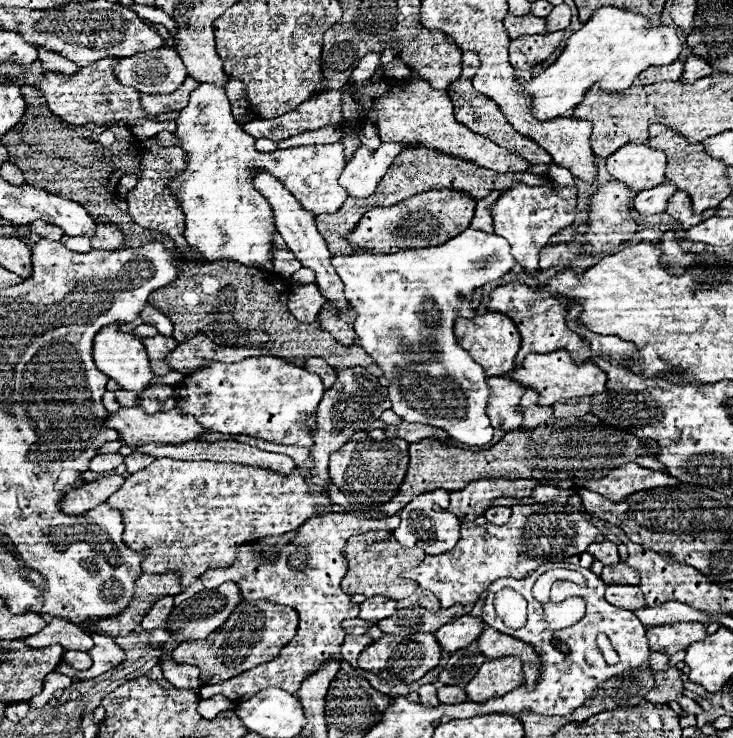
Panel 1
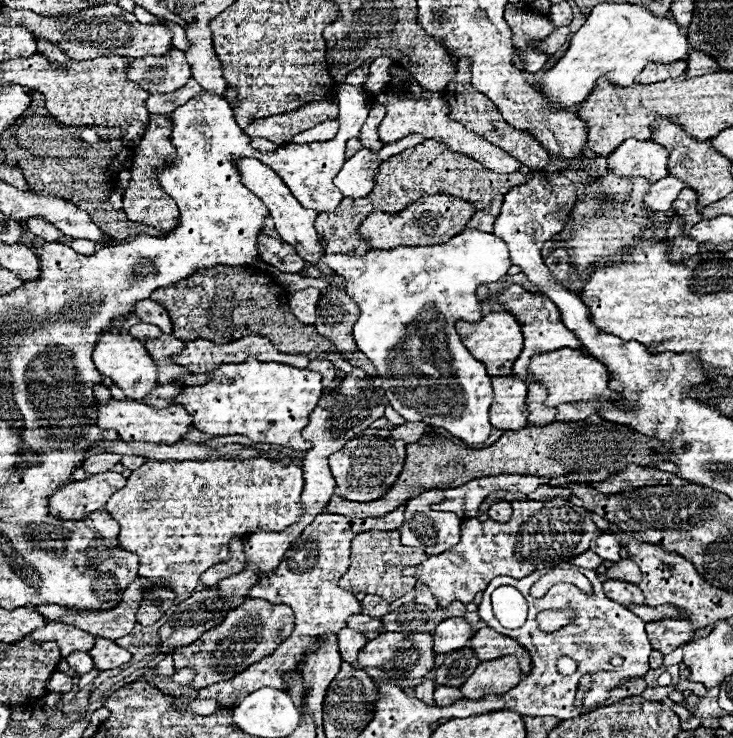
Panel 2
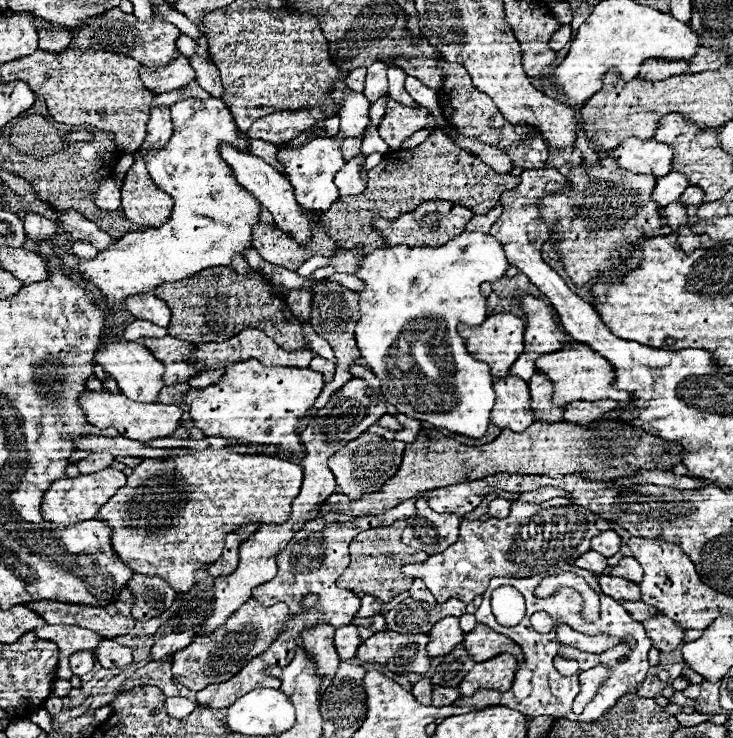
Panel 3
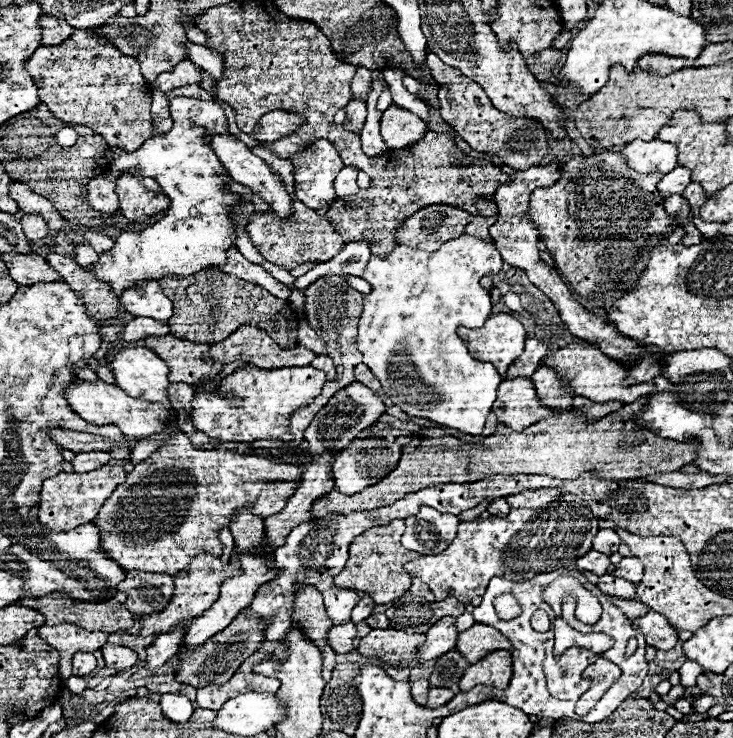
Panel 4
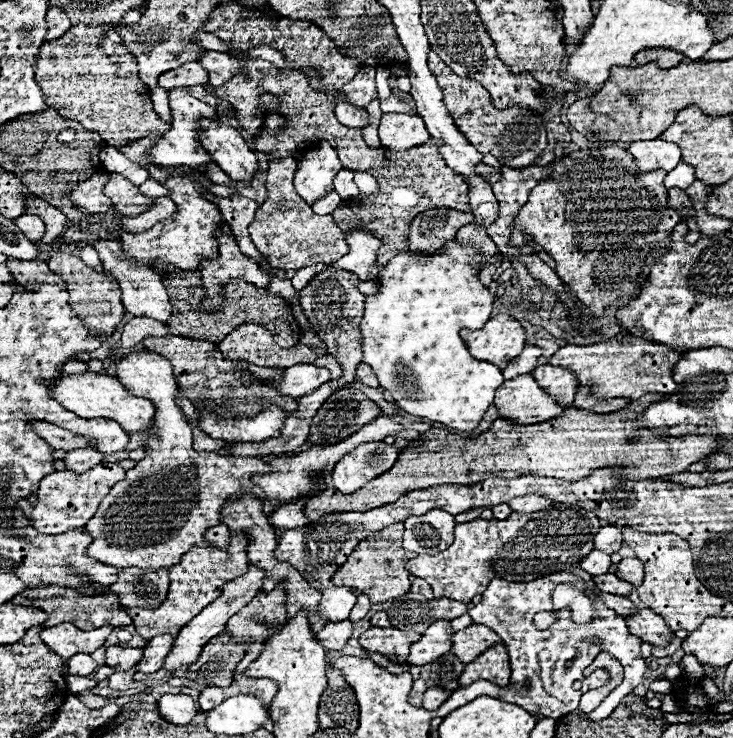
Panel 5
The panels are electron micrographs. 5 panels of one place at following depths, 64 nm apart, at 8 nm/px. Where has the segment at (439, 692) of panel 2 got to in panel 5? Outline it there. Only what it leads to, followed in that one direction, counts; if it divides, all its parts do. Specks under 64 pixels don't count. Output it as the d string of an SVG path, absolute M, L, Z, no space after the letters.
M428 688L424 694L424 708L426 710L436 710L438 706L442 706L442 702L446 702L450 696L450 692L438 690L438 688Z

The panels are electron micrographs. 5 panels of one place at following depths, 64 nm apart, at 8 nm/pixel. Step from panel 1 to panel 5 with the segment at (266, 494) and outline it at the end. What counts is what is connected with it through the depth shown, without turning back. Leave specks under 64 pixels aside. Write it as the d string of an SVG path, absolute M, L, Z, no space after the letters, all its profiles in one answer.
M148 350L130 352L122 356L120 362L116 364L116 376L132 394L150 398L156 404L156 418L152 422L150 438L144 444L146 458L126 472L126 480L118 482L118 486L110 490L110 494L100 502L100 508L94 514L94 518L86 524L86 530L90 530L94 538L94 542L88 546L88 552L92 558L98 558L98 562L106 562L118 568L142 568L142 570L166 568L170 570L170 566L180 564L182 556L190 552L194 546L202 546L210 550L216 548L204 540L204 534L208 528L222 524L222 508L226 506L226 502L240 500L242 494L254 494L256 498L262 500L264 514L272 514L276 510L266 500L264 490L250 482L250 478L256 474L272 472L272 466L266 460L234 458L234 456L222 456L218 452L196 452L192 448L192 430L188 422L182 420L182 410L174 402L178 384L174 382L172 366L166 358Z

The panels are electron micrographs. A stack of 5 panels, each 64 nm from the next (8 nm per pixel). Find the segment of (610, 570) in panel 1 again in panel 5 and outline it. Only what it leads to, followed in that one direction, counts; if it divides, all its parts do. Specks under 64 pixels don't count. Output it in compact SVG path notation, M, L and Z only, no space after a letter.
M622 558L622 562L618 562L616 574L618 578L626 578L626 582L634 586L640 586L644 578L644 566L638 558Z

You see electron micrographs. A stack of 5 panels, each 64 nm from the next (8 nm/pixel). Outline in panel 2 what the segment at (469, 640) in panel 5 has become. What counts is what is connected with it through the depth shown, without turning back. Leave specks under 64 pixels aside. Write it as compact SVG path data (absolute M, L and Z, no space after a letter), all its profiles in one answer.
M484 626L484 628L476 630L474 638L470 640L470 646L474 646L474 652L482 660L502 658L504 654L516 656L520 660L522 672L530 674L530 654L528 654L528 650L520 642L514 642L514 638L506 638L506 636L498 634L496 630Z

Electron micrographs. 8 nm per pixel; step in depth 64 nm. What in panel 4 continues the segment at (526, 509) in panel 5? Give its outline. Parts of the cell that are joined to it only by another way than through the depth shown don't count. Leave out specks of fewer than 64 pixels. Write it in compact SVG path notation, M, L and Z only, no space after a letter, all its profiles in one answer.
M538 488L538 490L528 490L516 496L508 496L508 504L510 506L520 506L520 508L542 508L546 504L550 504L552 500L560 498L560 490L558 488Z

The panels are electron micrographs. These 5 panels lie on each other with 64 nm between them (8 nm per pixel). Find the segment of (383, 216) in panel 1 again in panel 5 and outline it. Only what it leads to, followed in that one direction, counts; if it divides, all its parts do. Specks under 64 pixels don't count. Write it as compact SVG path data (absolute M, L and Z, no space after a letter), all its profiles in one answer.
M432 208L426 210L422 214L418 214L410 226L408 226L408 248L412 250L422 250L422 252L436 252L444 246L444 242L448 242L450 238L456 238L458 230L466 224L470 224L474 220L472 214L466 212L458 212L452 208Z

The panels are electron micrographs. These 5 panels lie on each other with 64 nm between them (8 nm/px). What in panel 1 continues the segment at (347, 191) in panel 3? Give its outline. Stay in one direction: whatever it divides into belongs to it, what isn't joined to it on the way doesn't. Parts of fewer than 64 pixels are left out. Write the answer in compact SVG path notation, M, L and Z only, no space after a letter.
M382 142L378 150L360 146L354 152L352 160L346 162L346 168L340 176L340 186L344 186L354 198L366 198L374 194L378 182L382 180L390 162L394 160L394 154L398 154L406 146L410 144Z

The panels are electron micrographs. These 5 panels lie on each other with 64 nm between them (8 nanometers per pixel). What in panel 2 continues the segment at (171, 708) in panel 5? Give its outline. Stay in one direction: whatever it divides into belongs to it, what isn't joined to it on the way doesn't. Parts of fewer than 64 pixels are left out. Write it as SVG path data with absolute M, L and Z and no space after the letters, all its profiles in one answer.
M192 700L188 706L186 706L188 710L194 710L196 714L204 714L204 716L208 716L208 714L212 714L212 712L216 712L218 708L220 708L220 704L216 702L216 700Z

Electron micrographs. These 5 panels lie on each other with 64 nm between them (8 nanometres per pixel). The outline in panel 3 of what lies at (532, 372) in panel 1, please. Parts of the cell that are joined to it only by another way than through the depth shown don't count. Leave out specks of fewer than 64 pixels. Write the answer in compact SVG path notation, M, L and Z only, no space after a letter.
M572 342L570 346L564 346L558 352L542 354L534 362L534 368L536 368L536 372L542 372L550 378L550 382L554 386L554 394L552 394L552 404L554 406L564 406L564 404L570 404L574 400L598 400L598 398L630 402L628 392L612 388L614 368L600 354L594 354L586 344Z

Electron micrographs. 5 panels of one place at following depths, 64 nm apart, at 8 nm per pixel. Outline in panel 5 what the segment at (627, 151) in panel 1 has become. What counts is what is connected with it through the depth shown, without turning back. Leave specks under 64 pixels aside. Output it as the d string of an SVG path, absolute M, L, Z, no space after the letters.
M638 140L632 142L628 152L634 156L638 170L666 170L670 172L680 162L680 150L676 144L666 140Z

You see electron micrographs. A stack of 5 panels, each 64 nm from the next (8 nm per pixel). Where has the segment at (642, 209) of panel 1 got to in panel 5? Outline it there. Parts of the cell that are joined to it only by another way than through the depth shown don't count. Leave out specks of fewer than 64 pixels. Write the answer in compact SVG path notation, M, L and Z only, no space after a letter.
M680 162L672 172L666 174L664 178L664 188L670 190L670 188L680 188L680 190L686 190L686 186L690 186L690 182L694 182L694 168Z

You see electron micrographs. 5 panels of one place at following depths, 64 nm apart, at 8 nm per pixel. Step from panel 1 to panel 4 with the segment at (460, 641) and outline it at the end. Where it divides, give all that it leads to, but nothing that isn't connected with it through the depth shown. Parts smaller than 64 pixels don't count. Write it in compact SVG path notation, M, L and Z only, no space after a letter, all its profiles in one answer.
M452 616L440 618L428 632L426 632L426 642L418 648L420 662L428 662L434 658L440 658L446 654L446 650L454 650L458 640L458 628L454 626Z

